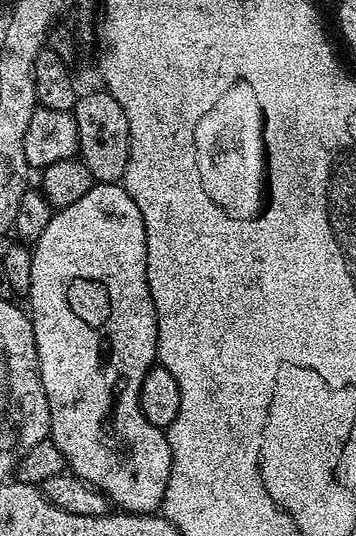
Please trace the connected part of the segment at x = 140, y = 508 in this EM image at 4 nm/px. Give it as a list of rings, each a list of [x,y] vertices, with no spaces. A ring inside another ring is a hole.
[[[92,183],[89,194],[77,198],[73,206],[58,209],[52,215],[49,226],[45,226],[45,234],[34,241],[33,251],[33,282],[29,299],[31,308],[29,315],[33,326],[33,338],[39,355],[39,377],[41,386],[45,390],[45,398],[49,402],[49,422],[51,431],[49,439],[61,450],[63,463],[74,475],[94,488],[100,488],[116,509],[132,514],[155,514],[163,507],[165,490],[171,473],[171,447],[167,441],[167,433],[162,428],[153,426],[141,414],[141,382],[145,382],[145,374],[153,367],[157,360],[159,347],[157,346],[157,314],[151,301],[151,291],[147,281],[147,239],[145,238],[145,222],[141,218],[141,210],[137,210],[137,202],[129,198],[122,183],[101,184]]]

